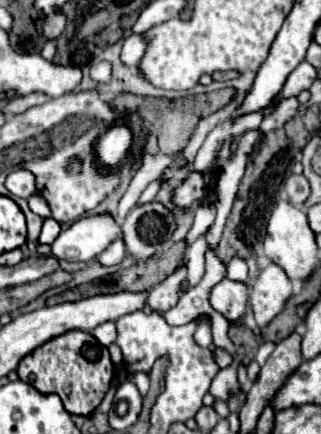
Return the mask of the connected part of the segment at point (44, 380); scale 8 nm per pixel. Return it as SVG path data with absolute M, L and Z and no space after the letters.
M67 331L65 335L53 337L49 343L43 343L25 359L21 359L17 367L21 381L33 385L41 393L59 395L71 415L83 417L91 415L103 401L105 393L111 387L113 371L115 367L111 363L107 347L101 347L101 343L97 343L97 339L85 331Z

